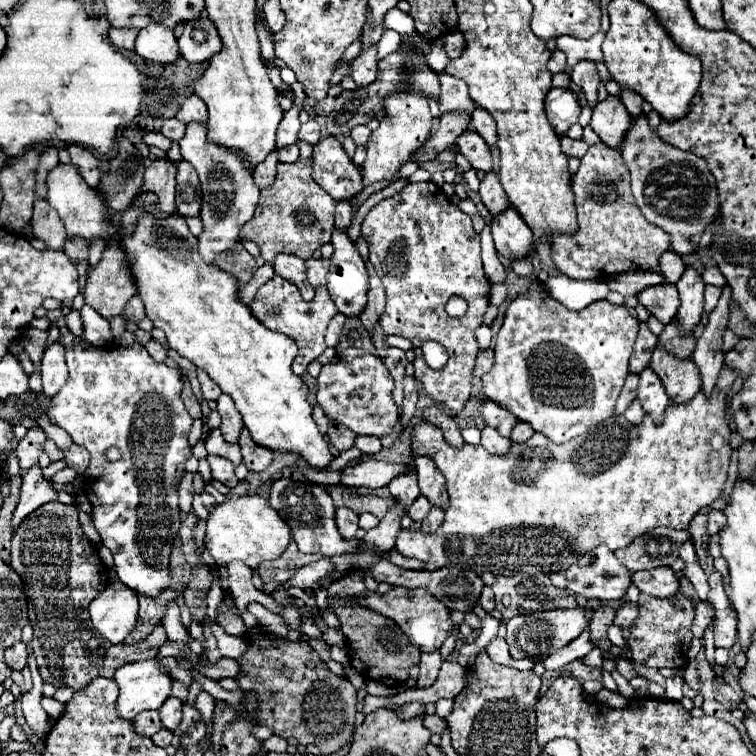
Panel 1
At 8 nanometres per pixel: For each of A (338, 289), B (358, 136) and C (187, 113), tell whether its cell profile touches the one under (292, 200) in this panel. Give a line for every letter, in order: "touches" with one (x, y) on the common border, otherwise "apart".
A: touches (330, 234)
B: apart
C: apart

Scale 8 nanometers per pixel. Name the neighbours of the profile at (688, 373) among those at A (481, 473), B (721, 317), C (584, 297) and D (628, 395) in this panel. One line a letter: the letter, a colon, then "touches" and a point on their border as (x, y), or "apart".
A: touches (687, 400)
B: touches (698, 370)
C: apart
D: apart

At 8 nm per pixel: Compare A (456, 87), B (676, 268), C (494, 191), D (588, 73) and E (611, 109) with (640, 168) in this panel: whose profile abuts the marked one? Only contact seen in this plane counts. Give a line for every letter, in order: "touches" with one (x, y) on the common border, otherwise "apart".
A: apart
B: touches (675, 252)
C: apart
D: apart
E: touches (625, 134)

